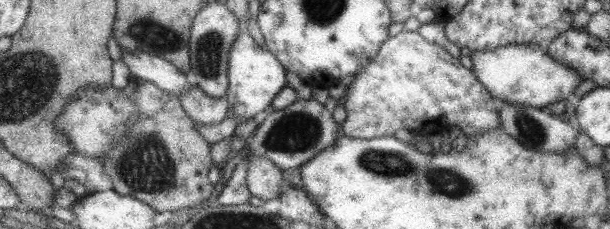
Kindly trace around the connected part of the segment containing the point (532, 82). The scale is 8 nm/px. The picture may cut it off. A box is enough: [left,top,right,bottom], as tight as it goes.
[469,44,581,109]

